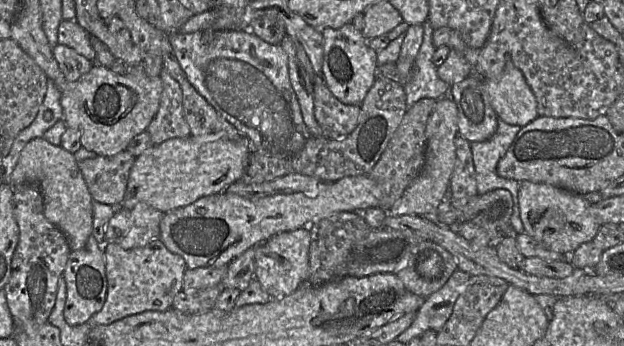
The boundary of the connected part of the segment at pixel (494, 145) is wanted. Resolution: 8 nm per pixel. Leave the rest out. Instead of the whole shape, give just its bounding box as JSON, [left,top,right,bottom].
[470,119,524,234]

